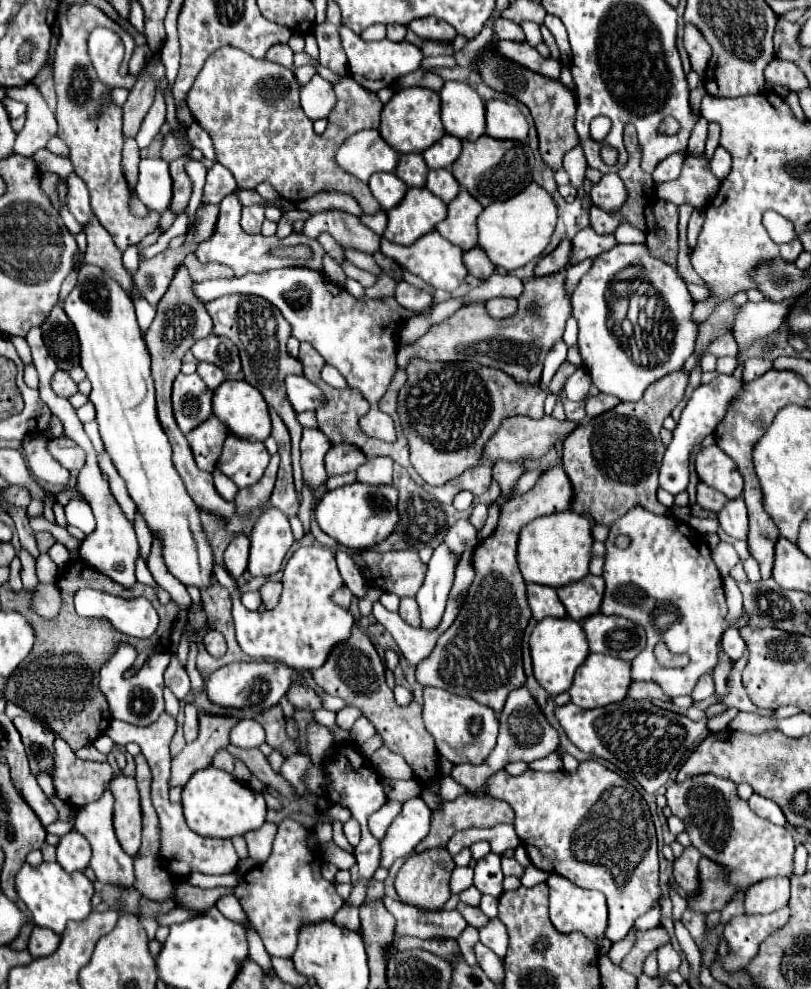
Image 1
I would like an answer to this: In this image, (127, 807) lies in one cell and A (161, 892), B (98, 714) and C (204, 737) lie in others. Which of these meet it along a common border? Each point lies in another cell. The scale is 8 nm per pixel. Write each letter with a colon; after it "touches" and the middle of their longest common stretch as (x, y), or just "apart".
A: touches (141, 813)
B: apart
C: apart

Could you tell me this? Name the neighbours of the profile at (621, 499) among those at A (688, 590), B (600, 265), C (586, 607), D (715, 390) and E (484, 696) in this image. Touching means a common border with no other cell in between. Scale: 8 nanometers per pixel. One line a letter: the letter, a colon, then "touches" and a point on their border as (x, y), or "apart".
A: touches (640, 507)
B: touches (649, 386)
C: apart
D: touches (659, 466)
E: touches (571, 484)

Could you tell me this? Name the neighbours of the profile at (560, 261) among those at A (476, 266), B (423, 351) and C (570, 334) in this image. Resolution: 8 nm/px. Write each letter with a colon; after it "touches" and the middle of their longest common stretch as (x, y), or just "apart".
A: apart
B: touches (549, 275)
C: apart

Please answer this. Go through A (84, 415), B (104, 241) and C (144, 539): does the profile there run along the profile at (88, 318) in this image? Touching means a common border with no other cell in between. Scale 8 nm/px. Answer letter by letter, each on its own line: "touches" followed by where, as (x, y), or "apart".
A: touches (95, 408)
B: touches (110, 278)
C: touches (146, 525)

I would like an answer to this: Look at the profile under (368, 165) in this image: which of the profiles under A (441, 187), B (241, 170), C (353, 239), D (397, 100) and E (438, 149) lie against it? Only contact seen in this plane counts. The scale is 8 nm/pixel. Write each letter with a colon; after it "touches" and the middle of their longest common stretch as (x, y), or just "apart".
A: apart
B: touches (339, 148)
C: apart
D: touches (386, 142)
E: apart

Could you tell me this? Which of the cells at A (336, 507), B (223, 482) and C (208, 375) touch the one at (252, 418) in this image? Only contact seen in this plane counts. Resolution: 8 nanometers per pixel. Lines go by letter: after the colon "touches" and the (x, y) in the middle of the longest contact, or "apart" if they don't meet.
A: apart
B: apart
C: touches (221, 383)

